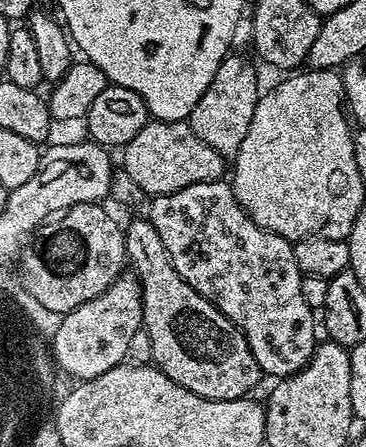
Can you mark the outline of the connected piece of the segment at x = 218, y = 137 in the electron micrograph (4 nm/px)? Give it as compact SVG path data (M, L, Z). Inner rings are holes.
M231 54L220 62L220 70L216 70L216 78L208 82L208 90L200 94L200 102L188 117L190 128L216 154L223 158L233 158L238 155L240 142L248 134L248 126L252 126L252 114L256 114L260 87L258 88L258 72L242 56Z

